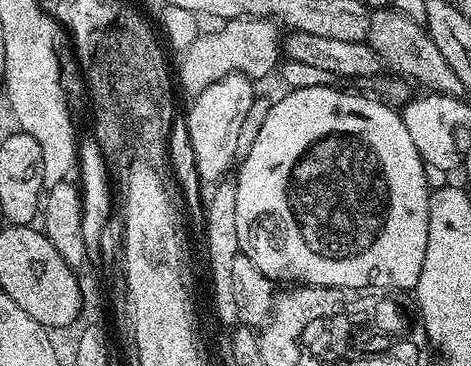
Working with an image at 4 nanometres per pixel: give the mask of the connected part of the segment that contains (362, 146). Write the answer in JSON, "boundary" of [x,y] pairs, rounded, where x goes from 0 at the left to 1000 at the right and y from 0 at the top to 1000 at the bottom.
{"boundary":[[[673,238],[673,240],[635,240],[620,246],[614,260],[601,265],[599,273],[582,279],[573,290],[567,309],[567,331],[558,331],[550,366],[541,372],[541,396],[533,396],[533,418],[524,418],[524,429],[510,437],[507,454],[499,467],[499,497],[503,525],[499,527],[499,585],[501,585],[501,634],[505,637],[505,669],[510,689],[541,713],[541,727],[552,735],[569,762],[594,768],[599,762],[605,779],[645,779],[652,784],[762,784],[769,790],[824,790],[828,798],[860,795],[883,787],[890,768],[890,746],[898,735],[898,702],[907,702],[907,615],[911,612],[911,538],[915,530],[915,508],[911,511],[911,489],[902,481],[907,454],[894,434],[887,407],[873,385],[873,372],[864,363],[864,347],[851,325],[849,311],[839,301],[832,303],[824,292],[824,279],[807,281],[800,270],[781,270],[775,260],[739,260],[737,251],[724,249],[715,238]]]}

